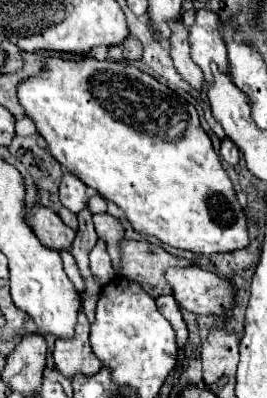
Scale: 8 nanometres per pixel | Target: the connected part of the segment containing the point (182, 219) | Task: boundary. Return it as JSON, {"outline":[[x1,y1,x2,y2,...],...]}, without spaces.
{"outline":[[47,58,45,64,43,74,31,76,19,86,19,100,25,114,37,124,51,156,65,170,77,174,77,178,97,190,103,198,123,208,127,220,139,234,155,236,163,244,205,256,235,252,249,246,245,212,213,150,211,138,199,124,193,104,153,76,125,62]]}

